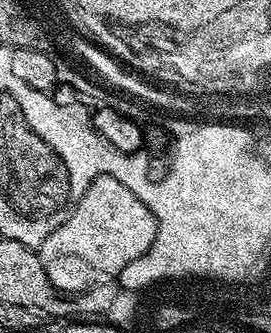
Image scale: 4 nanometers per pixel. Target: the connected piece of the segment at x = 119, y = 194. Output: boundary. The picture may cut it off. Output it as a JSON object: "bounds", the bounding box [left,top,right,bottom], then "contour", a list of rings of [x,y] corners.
{"bounds":[37,177,158,295],"contour":[[[97,177],[64,223],[41,242],[37,255],[49,281],[63,293],[76,295],[78,291],[104,287],[117,280],[128,263],[151,249],[157,230],[158,220],[151,209],[130,188],[119,181]]]}

